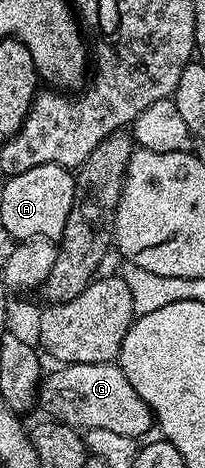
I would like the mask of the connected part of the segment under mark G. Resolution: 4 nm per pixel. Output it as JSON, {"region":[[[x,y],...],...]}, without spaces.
{"region":[[[116,362],[58,366],[57,370],[42,378],[37,403],[46,416],[79,431],[105,430],[141,439],[155,425],[152,409],[135,391]]]}

